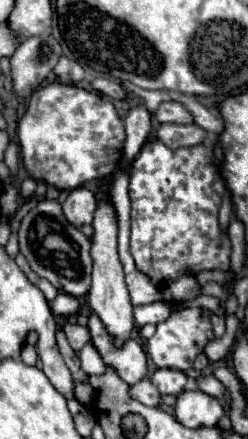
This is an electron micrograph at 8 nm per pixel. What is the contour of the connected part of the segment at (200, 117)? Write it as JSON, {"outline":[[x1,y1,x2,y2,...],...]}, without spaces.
{"outline":[[181,97,181,103,193,113,195,117,195,123,199,127,203,127,205,131,209,133,215,133,215,135,221,135,223,129,225,129,225,123,221,117,217,117,213,111,205,109,201,103,197,103,193,97]]}

